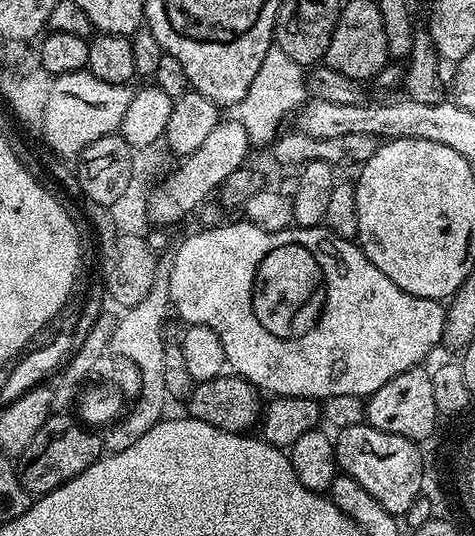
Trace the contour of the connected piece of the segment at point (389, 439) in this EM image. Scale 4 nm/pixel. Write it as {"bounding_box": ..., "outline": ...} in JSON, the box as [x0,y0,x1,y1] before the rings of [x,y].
{"bounding_box":[333,423,424,515],"outline":[[[362,423],[340,430],[336,434],[333,450],[337,456],[338,470],[344,476],[355,479],[355,483],[359,483],[363,491],[377,499],[388,513],[404,515],[407,507],[411,507],[411,503],[422,496],[420,483],[423,480],[424,463],[418,442]]]}

